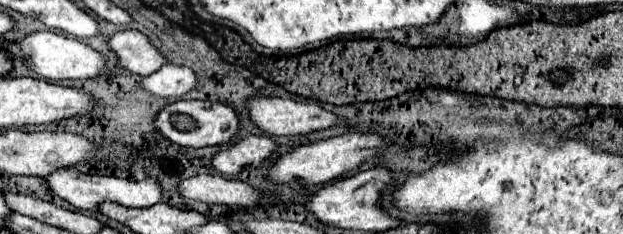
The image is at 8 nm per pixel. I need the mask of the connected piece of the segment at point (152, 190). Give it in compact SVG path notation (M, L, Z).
M63 168L63 170L55 170L55 172L47 174L43 180L53 196L63 198L65 202L73 204L79 210L93 210L95 206L99 206L105 200L117 202L121 206L131 206L131 208L149 208L149 206L161 202L161 188L159 188L157 180L151 180L151 178L133 182L133 180L125 180L125 178L93 176L93 174L83 174L75 168Z

